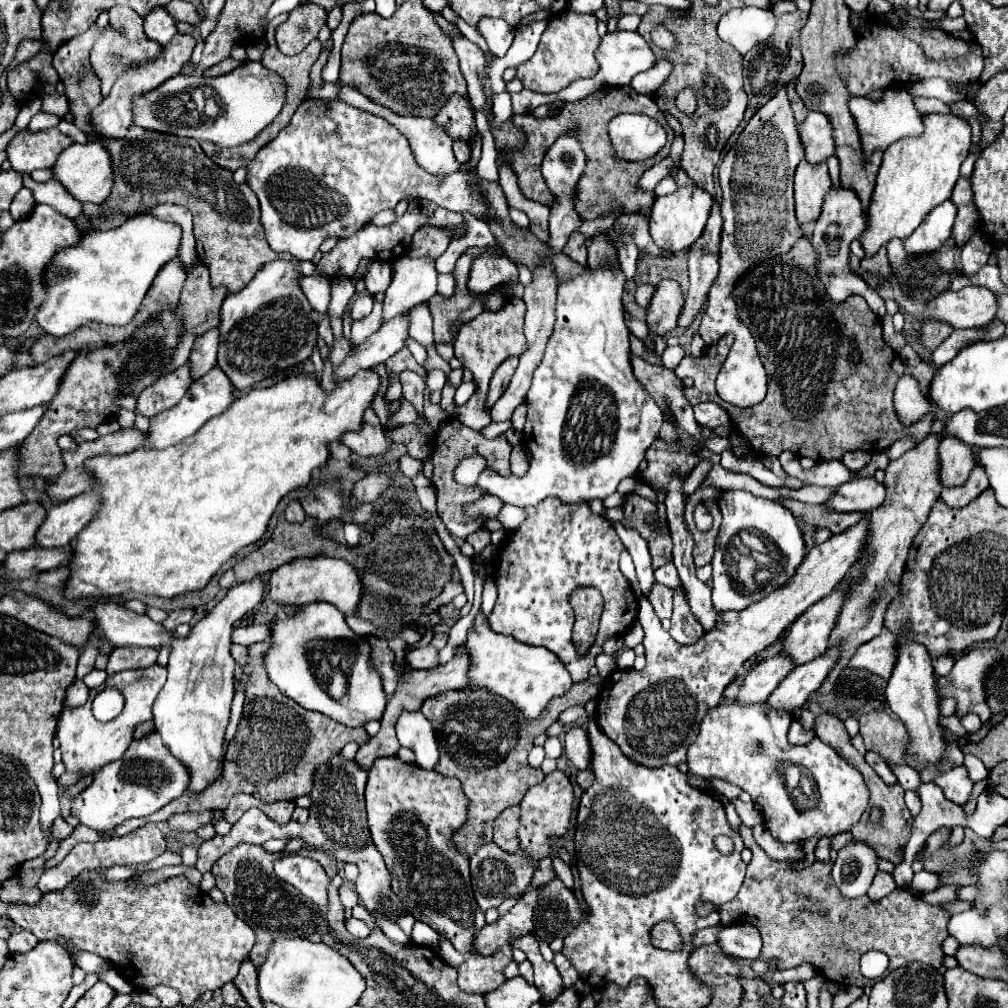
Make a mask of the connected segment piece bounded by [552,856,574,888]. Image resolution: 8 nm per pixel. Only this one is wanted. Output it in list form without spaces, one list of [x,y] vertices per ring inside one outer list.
[[[552,856],[552,866],[554,866],[556,876],[558,876],[568,888],[572,888],[572,884],[574,884],[574,876],[572,876],[570,866],[568,866],[564,860],[560,860],[558,856]]]

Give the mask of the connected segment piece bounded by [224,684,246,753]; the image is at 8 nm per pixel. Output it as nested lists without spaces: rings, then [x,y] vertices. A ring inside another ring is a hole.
[[[242,684],[236,688],[235,695],[231,706],[230,722],[226,729],[225,741],[224,741],[224,753],[227,751],[229,742],[235,736],[237,732],[238,724],[242,719],[242,712],[245,702],[245,687]]]

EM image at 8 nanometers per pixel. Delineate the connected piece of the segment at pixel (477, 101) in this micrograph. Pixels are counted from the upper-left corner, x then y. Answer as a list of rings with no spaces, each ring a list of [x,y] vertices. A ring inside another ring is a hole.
[[[450,36],[452,46],[460,60],[460,70],[464,72],[464,80],[468,84],[468,96],[472,100],[472,106],[480,110],[486,102],[482,92],[482,70],[484,70],[484,54],[482,50],[466,40],[464,36]]]

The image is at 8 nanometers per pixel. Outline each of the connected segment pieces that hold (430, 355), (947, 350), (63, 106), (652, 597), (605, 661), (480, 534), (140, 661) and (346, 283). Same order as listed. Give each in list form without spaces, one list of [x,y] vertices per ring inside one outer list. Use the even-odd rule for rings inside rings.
[[[427,347],[426,350],[427,360],[424,365],[425,370],[428,372],[433,369],[441,369],[447,375],[451,371],[449,363],[437,354],[435,347]]]
[[[988,324],[980,326],[980,328],[968,328],[968,330],[954,330],[930,356],[930,362],[936,366],[942,366],[946,362],[950,362],[964,346],[974,344],[974,342],[982,342],[988,340],[986,336]]]
[[[54,92],[54,94],[50,94],[50,96],[44,96],[42,98],[42,110],[44,112],[50,112],[50,114],[56,114],[56,116],[64,116],[64,114],[68,114],[68,100],[66,100],[66,96],[64,94],[58,94],[58,92]]]
[[[656,584],[652,586],[652,591],[648,594],[648,600],[650,604],[654,606],[654,612],[658,614],[658,618],[670,619],[673,612],[673,590],[662,586],[662,584]]]
[[[602,653],[597,656],[595,666],[598,669],[598,675],[602,680],[605,680],[613,672],[613,657]]]
[[[476,530],[476,532],[470,534],[466,540],[474,546],[476,552],[482,552],[482,550],[490,544],[490,532],[488,532],[488,530]]]
[[[116,648],[110,658],[108,658],[108,666],[106,666],[106,674],[116,674],[128,668],[148,668],[150,664],[154,664],[158,658],[158,650],[152,648]]]
[[[334,278],[332,280],[332,300],[328,306],[328,314],[342,316],[348,300],[354,296],[354,284],[350,278]]]

